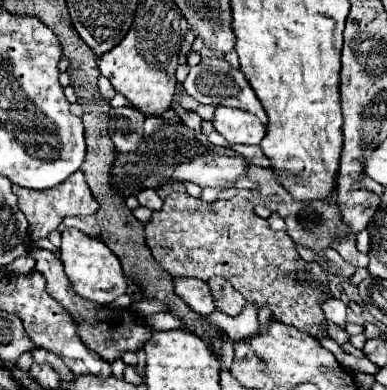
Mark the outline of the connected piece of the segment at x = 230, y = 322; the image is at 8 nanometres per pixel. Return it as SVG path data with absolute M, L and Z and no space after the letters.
M246 302L242 312L238 316L226 316L222 312L216 312L216 316L202 318L204 322L216 322L234 342L240 336L252 336L258 330L258 308L252 302Z

